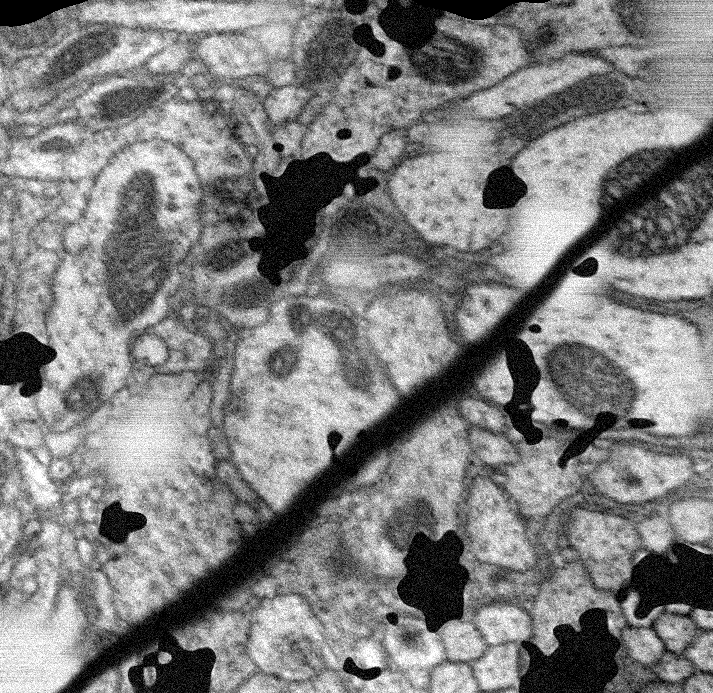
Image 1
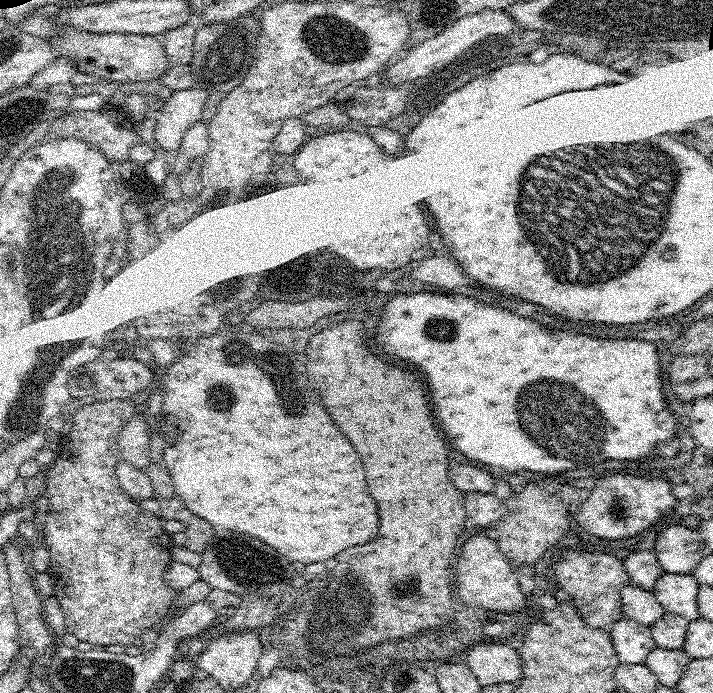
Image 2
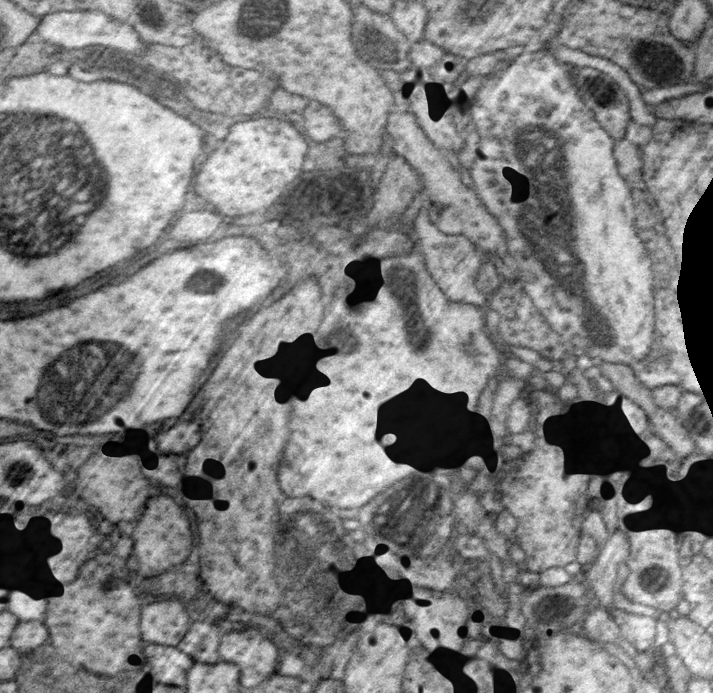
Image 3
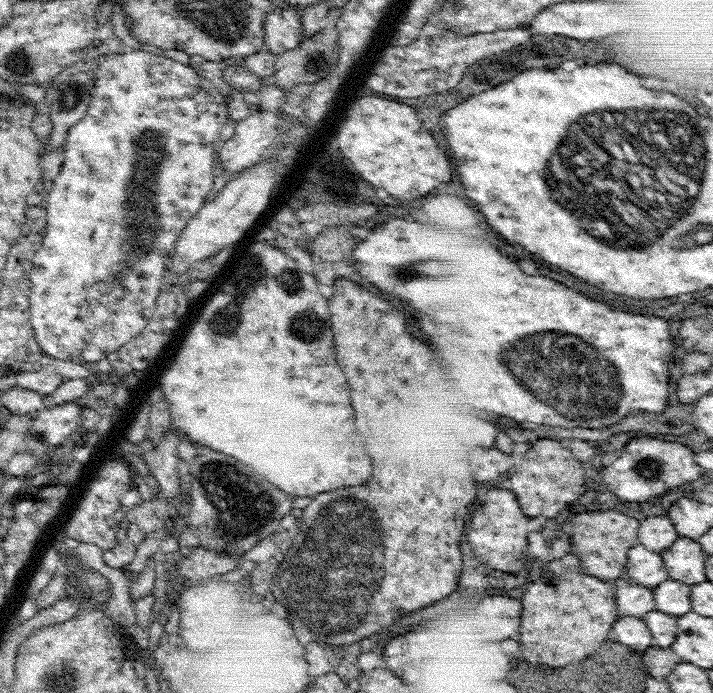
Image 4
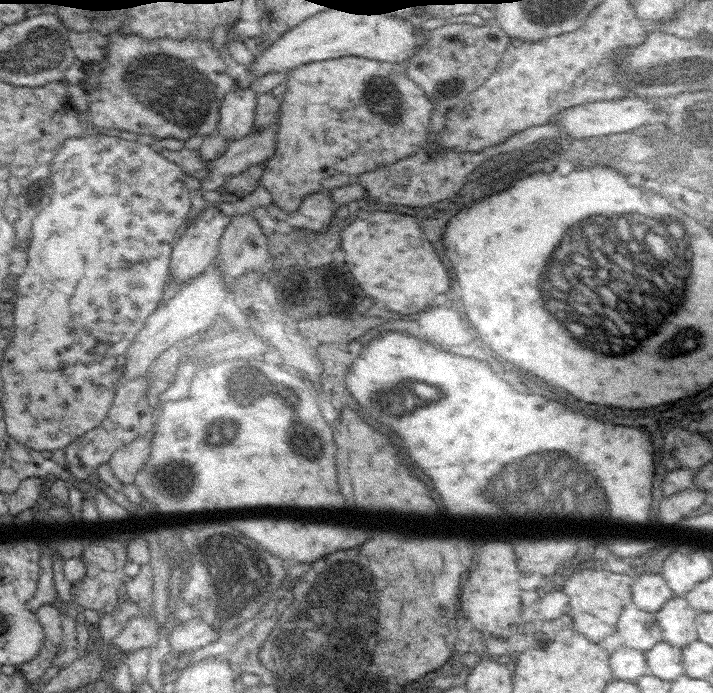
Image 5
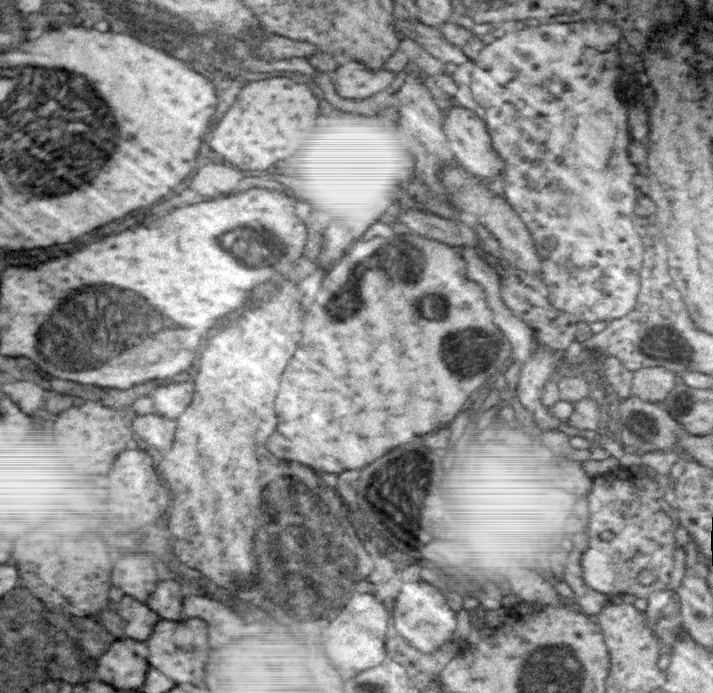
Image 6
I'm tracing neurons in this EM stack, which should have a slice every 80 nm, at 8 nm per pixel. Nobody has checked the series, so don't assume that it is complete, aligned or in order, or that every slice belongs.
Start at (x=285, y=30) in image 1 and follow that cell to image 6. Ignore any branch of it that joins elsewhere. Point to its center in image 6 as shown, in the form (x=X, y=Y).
(x=432, y=2)

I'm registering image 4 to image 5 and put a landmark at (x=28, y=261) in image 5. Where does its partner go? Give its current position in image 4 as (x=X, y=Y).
(x=59, y=171)

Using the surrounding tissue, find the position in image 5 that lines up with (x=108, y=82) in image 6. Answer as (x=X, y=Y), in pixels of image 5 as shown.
(x=550, y=229)

